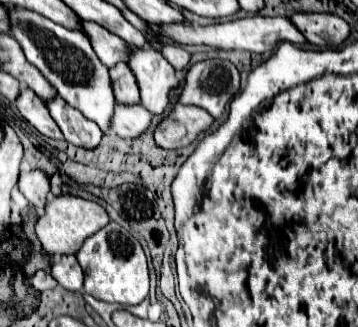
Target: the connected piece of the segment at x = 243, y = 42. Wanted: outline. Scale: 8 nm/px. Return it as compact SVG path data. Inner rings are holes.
M252 16L252 18L242 18L242 20L232 20L224 24L214 24L214 26L196 26L196 24L172 24L172 26L156 26L152 28L154 32L160 32L164 36L174 38L180 44L206 44L212 48L222 48L222 50L248 50L256 54L272 52L280 42L292 42L292 44L306 44L306 38L292 26L290 18L276 16L276 18L266 18L266 16Z

